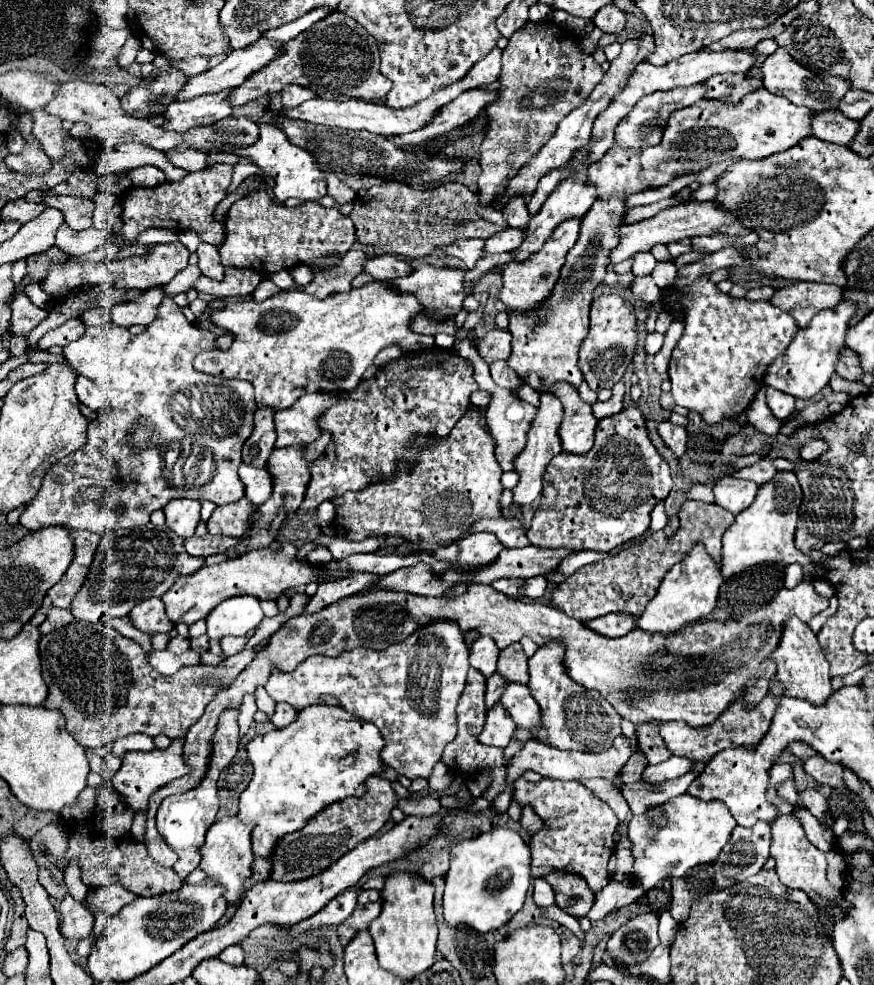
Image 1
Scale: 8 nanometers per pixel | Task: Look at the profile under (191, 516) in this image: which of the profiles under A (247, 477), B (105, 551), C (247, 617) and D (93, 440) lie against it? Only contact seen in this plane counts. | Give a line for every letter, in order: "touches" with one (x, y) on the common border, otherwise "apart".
A: apart
B: touches (174, 533)
C: apart
D: touches (181, 498)

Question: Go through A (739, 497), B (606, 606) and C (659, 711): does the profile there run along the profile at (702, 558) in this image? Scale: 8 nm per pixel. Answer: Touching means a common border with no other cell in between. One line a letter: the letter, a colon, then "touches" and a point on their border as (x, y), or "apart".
A: apart
B: touches (678, 563)
C: touches (670, 634)

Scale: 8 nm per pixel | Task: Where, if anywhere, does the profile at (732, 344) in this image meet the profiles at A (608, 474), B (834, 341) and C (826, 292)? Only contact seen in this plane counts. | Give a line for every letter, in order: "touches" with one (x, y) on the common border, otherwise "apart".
A: apart
B: touches (779, 357)
C: touches (786, 311)

